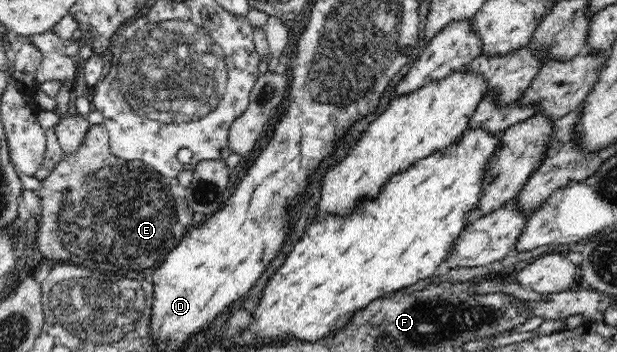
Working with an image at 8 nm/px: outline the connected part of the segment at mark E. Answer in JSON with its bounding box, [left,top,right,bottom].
[36,123,187,274]

